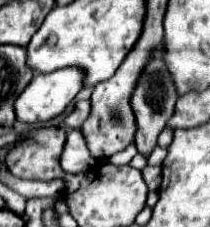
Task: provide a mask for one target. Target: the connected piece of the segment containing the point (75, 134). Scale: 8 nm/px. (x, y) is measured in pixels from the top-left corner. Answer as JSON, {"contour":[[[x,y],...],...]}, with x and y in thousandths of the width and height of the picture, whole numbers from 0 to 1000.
{"contour":[[[343,573],[314,599],[314,634],[305,634],[305,670],[295,670],[295,696],[286,696],[286,731],[324,767],[381,767],[381,758],[457,731],[457,705],[410,661],[410,634],[400,634],[400,608],[390,608],[381,573]]]}

